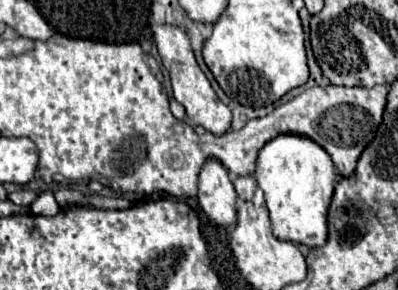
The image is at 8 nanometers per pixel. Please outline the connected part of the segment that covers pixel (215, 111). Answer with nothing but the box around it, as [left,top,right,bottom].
[150,24,232,134]

